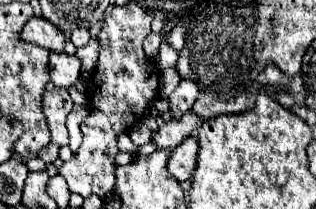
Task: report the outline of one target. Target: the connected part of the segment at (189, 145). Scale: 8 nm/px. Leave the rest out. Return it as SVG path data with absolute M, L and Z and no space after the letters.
M196 135L188 137L180 147L176 147L168 159L168 171L178 179L186 181L192 177L196 169L196 155L198 155L198 139Z

